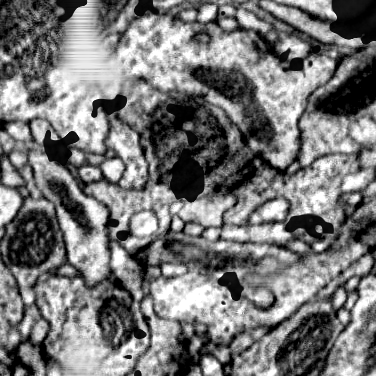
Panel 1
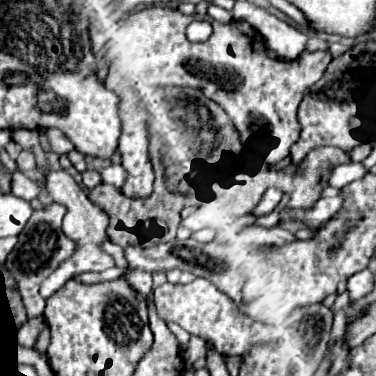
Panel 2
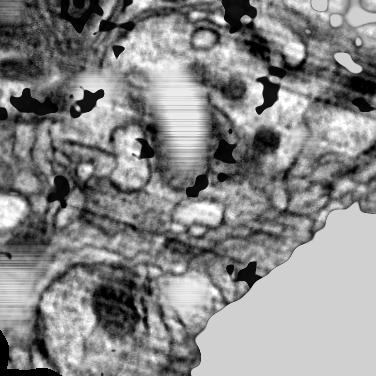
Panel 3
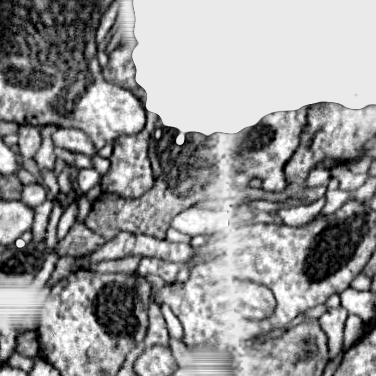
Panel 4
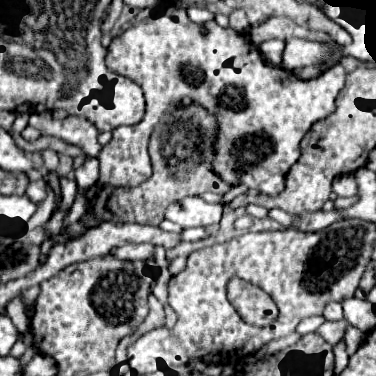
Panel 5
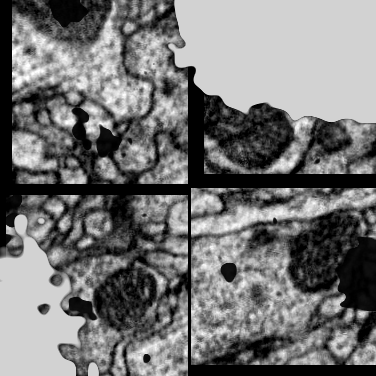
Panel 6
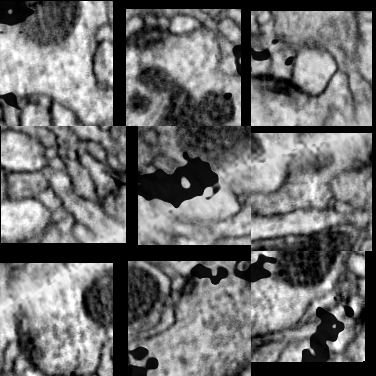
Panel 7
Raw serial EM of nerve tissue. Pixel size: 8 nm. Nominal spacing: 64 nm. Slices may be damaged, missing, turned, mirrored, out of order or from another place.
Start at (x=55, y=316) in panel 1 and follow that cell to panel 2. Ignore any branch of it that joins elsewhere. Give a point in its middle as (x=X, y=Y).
(x=99, y=331)

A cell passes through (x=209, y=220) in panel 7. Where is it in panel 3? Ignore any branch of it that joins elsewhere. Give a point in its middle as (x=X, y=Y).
(x=210, y=213)

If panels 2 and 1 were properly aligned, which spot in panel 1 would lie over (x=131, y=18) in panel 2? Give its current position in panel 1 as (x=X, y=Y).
(x=138, y=24)

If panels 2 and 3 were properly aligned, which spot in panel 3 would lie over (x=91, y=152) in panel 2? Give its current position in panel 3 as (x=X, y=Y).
(x=86, y=145)

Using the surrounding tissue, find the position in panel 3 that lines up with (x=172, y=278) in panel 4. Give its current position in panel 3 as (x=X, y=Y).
(x=170, y=270)

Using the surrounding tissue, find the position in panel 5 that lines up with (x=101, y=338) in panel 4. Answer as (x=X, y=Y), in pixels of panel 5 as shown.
(x=99, y=330)

